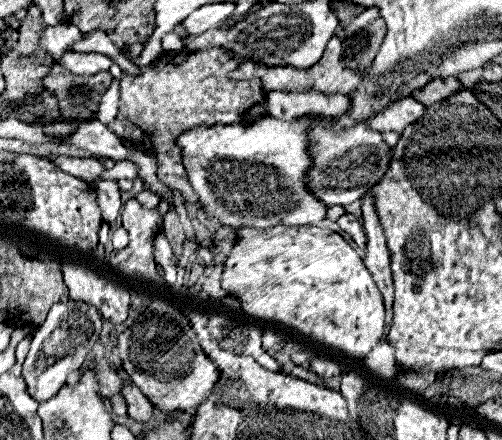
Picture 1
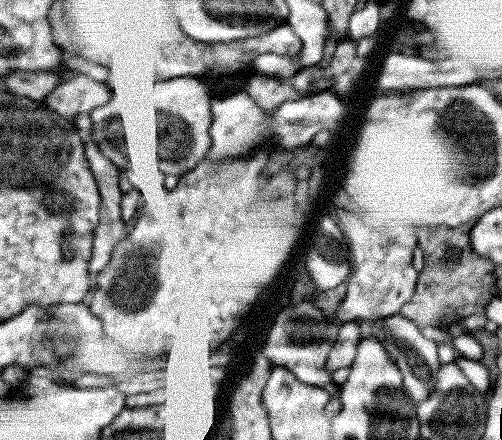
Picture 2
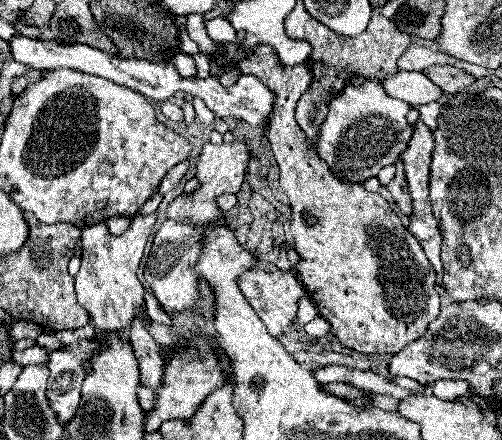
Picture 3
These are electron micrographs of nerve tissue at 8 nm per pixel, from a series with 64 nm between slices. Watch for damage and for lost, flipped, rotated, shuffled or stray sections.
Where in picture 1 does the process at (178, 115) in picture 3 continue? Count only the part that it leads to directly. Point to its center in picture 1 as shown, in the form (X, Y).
(90, 169)

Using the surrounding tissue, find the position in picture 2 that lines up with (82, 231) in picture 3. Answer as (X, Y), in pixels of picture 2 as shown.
(416, 231)

